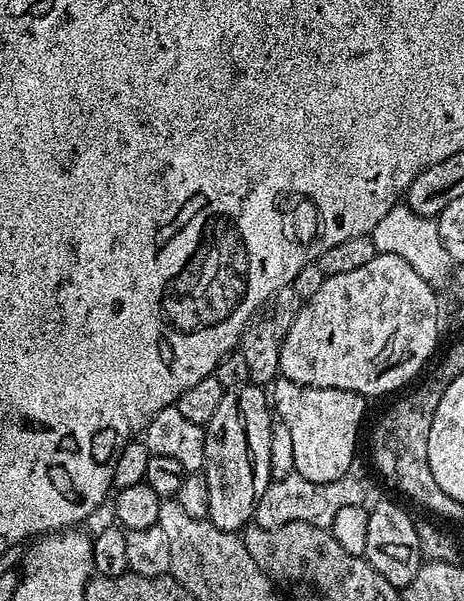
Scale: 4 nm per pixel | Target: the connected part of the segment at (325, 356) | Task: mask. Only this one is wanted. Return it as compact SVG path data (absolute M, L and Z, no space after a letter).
M375 253L374 258L368 260L368 264L363 264L361 268L355 268L353 272L340 272L340 276L326 276L324 284L320 284L316 296L303 301L292 328L288 329L284 348L280 348L279 375L301 386L340 388L341 390L351 390L363 396L390 394L393 390L400 389L401 386L404 386L403 388L409 387L415 381L413 378L422 369L424 369L423 371L427 369L426 361L433 356L434 349L438 346L438 298L434 293L436 293L435 287L426 282L424 277L420 276L416 269L408 264L407 260L402 260L400 256L394 255Z

